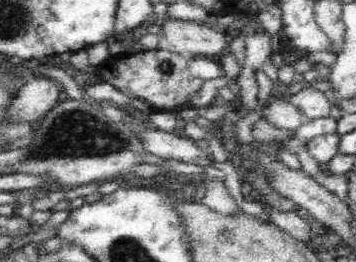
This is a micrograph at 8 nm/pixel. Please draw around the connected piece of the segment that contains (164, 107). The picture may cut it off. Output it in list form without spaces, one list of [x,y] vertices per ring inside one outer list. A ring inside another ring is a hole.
[[[144,51],[144,53],[126,53],[116,55],[98,67],[98,79],[104,83],[112,83],[118,91],[124,91],[130,97],[138,97],[148,101],[154,111],[188,111],[190,97],[196,95],[206,81],[190,75],[188,57],[176,55],[170,51]]]

